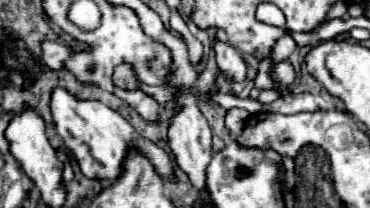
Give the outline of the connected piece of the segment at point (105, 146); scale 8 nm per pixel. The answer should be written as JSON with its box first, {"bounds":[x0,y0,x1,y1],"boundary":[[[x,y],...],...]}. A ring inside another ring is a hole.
{"bounds":[50,87,174,181],"boundary":[[[54,87],[52,99],[50,99],[50,111],[52,111],[56,135],[62,139],[62,147],[66,149],[68,157],[80,165],[80,171],[86,177],[110,179],[110,181],[118,177],[118,173],[122,171],[122,157],[126,155],[128,147],[136,147],[138,151],[146,153],[162,177],[174,177],[168,153],[156,147],[154,143],[140,139],[136,131],[128,125],[128,121],[124,121],[114,109],[104,105],[102,101],[78,99],[68,89]]]}

